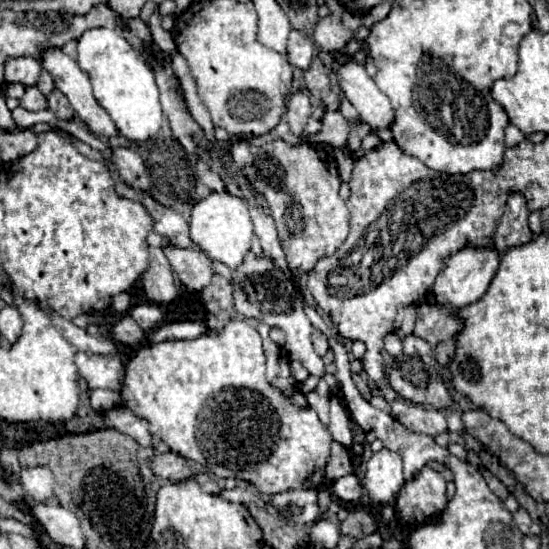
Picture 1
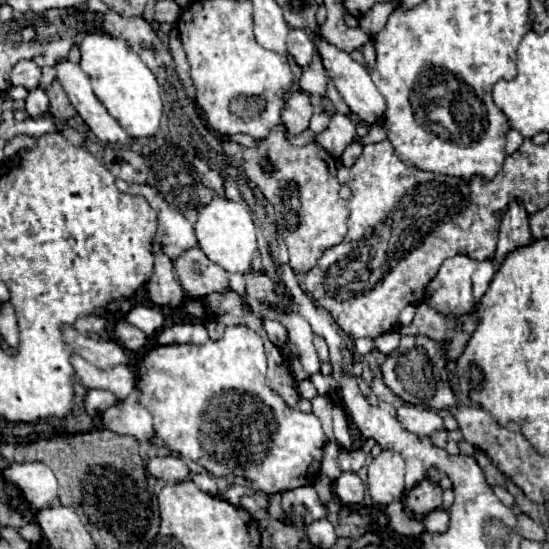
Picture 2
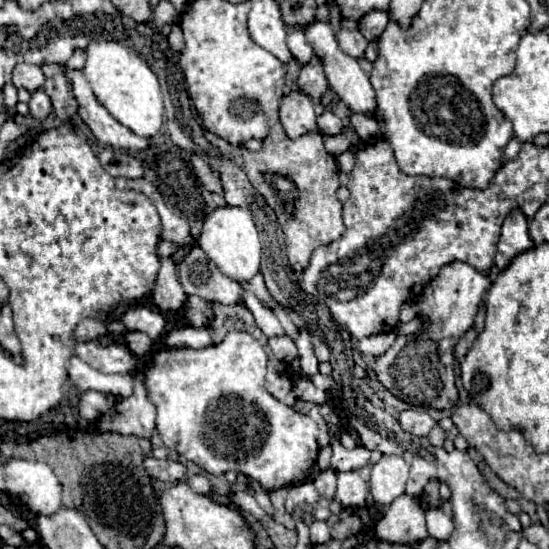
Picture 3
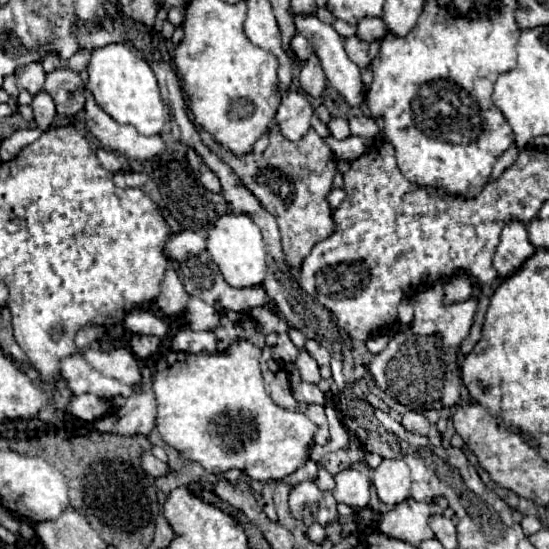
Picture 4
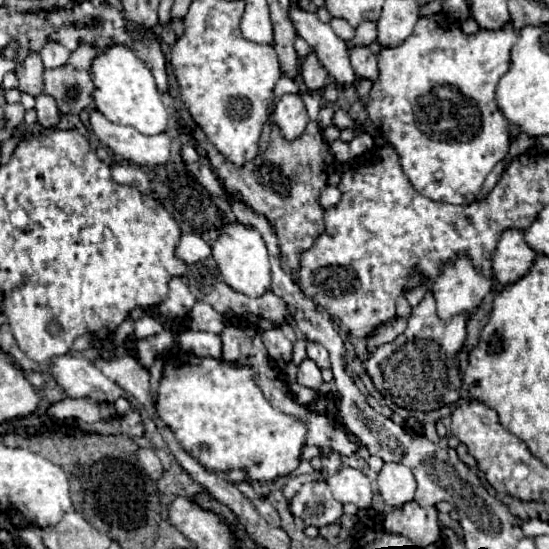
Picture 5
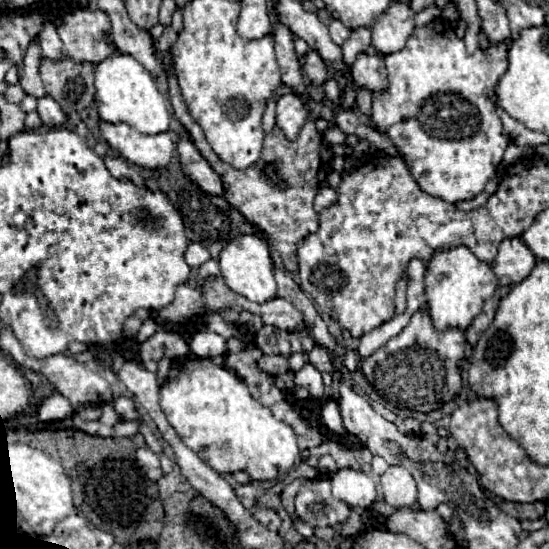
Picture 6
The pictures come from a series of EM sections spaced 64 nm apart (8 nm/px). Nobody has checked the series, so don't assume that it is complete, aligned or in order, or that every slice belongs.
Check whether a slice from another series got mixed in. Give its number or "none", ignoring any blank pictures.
none

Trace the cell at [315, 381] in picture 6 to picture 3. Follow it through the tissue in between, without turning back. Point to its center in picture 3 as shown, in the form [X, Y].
[310, 366]

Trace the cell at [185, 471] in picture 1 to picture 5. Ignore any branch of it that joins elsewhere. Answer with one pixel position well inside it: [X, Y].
[152, 466]

